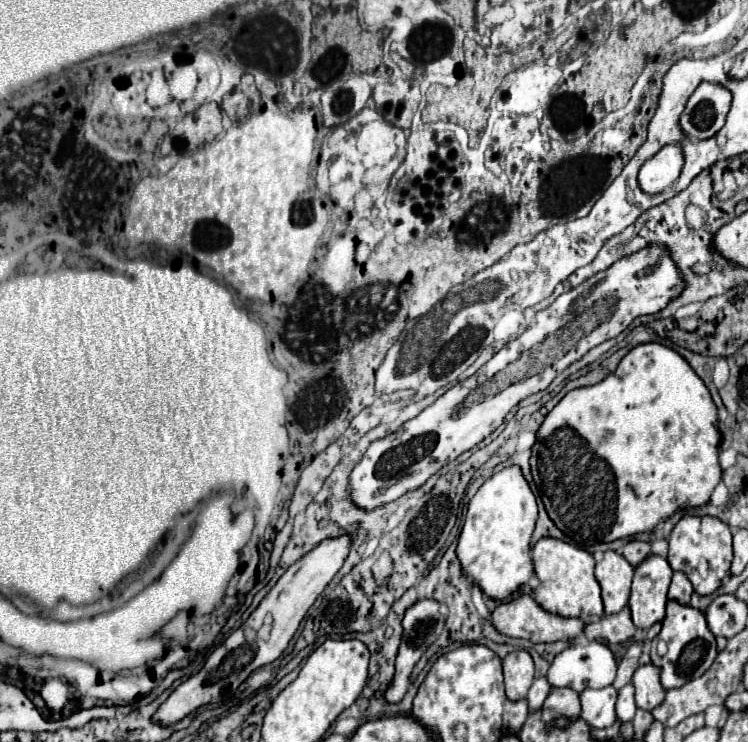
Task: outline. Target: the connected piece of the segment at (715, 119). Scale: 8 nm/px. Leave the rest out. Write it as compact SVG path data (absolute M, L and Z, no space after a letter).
M700 83L680 115L680 125L694 141L708 139L724 125L732 93L718 83Z

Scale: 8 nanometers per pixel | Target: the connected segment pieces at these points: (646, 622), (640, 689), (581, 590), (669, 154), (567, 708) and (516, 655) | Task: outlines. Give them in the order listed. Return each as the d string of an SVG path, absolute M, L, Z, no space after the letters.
M648 555L640 565L636 565L628 605L638 629L650 629L654 623L664 619L672 573L668 559L658 555Z
M652 663L638 667L632 677L632 685L636 689L636 705L640 709L652 711L664 703L666 689L660 683L660 667Z
M542 537L532 549L532 561L540 579L540 585L534 589L534 599L540 607L562 617L580 617L584 621L604 613L600 585L594 577L594 557L588 551L554 537Z
M678 143L664 145L654 157L650 157L642 165L638 175L640 187L646 193L660 193L678 179L682 167L684 167L682 147Z
M554 689L542 707L548 709L548 713L552 713L552 709L556 709L556 713L564 713L564 717L580 715L580 701L572 689Z
M512 651L502 659L508 699L524 699L534 681L534 663L528 651Z

